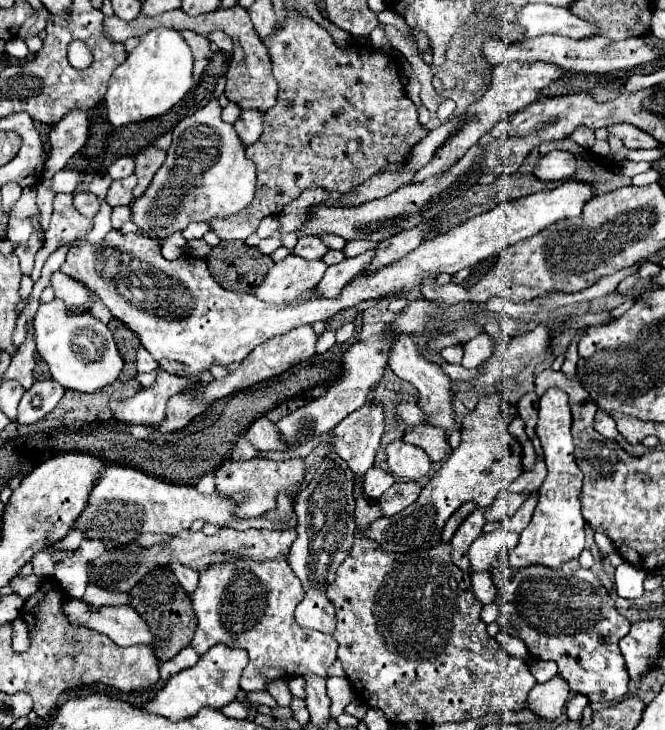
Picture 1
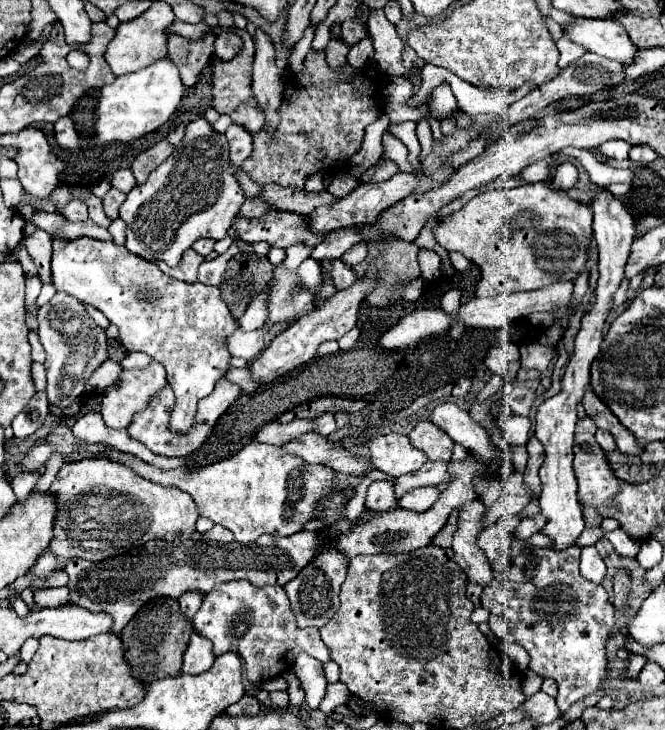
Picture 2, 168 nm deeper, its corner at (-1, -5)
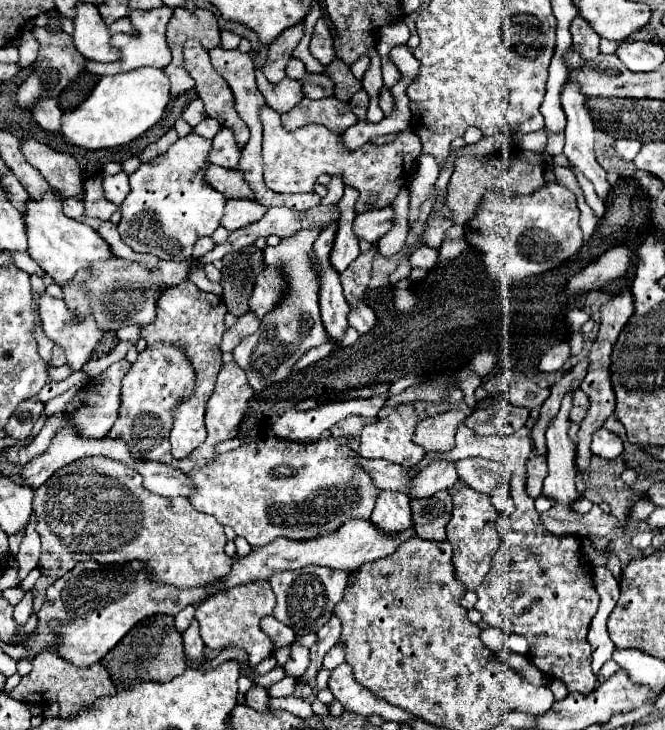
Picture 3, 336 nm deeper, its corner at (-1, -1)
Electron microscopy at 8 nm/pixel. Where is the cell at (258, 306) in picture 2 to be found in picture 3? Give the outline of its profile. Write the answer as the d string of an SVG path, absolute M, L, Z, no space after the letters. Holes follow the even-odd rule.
M245 313L243 317L239 317L235 321L233 327L227 329L229 337L223 337L221 351L233 351L245 337L253 335L257 329L259 329L259 319L255 319L255 315L251 315L251 313Z

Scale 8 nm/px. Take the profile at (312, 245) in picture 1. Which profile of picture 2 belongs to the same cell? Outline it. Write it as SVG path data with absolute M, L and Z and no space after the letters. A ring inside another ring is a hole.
M345 227L345 229L337 229L333 233L327 235L327 239L323 243L319 243L319 247L313 249L311 259L315 261L329 261L329 259L339 259L339 255L343 255L347 249L351 249L355 243L359 243L359 233L353 227Z

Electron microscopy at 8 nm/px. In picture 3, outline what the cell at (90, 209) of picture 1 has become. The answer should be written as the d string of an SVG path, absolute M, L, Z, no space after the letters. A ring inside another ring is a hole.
M67 199L67 201L63 201L63 213L67 217L71 217L71 219L81 219L83 205L79 201L75 201L75 199Z

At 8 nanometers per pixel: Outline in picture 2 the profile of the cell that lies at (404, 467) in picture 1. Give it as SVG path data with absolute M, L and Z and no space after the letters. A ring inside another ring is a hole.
M389 433L375 437L369 449L373 465L395 479L407 473L415 473L427 461L427 455L415 449L407 435Z

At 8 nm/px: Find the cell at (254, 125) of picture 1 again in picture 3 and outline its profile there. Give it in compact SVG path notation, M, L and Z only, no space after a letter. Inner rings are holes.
M223 127L213 137L213 143L211 143L211 151L207 155L207 161L213 163L213 165L221 165L225 169L237 169L239 155L241 155L241 149L237 147L237 143L233 139L233 131L227 129L227 127Z

